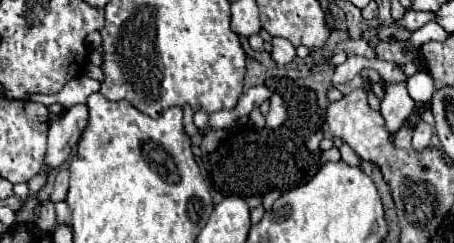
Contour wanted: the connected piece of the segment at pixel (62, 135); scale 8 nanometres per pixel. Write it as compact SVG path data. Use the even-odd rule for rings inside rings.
M75 104L69 108L61 120L51 122L49 140L47 140L47 156L45 162L51 168L59 168L77 146L85 126L89 120L89 108L85 104Z

